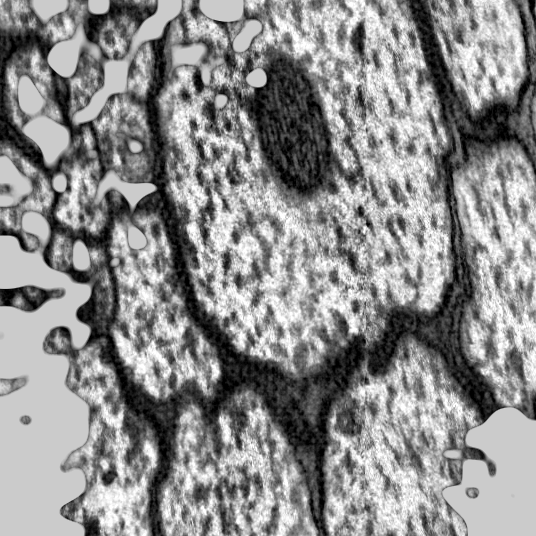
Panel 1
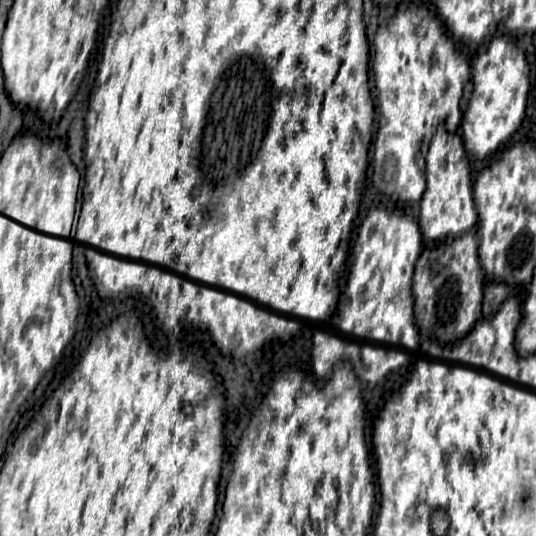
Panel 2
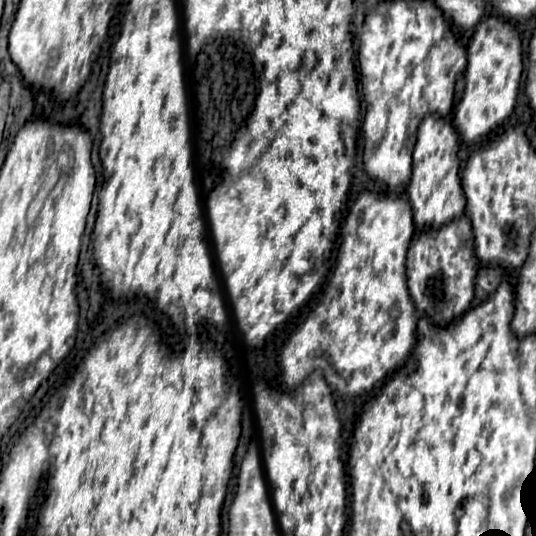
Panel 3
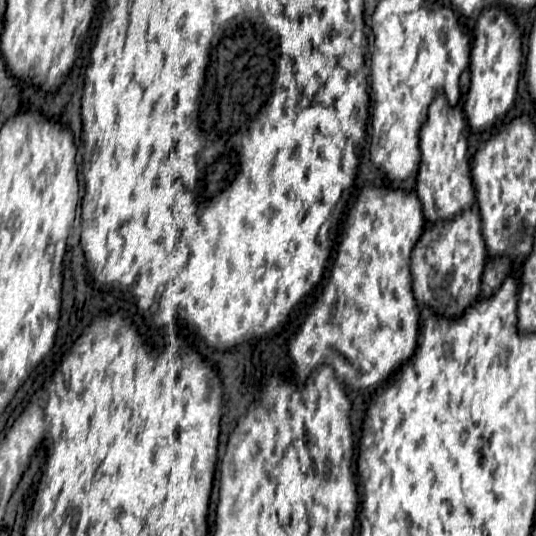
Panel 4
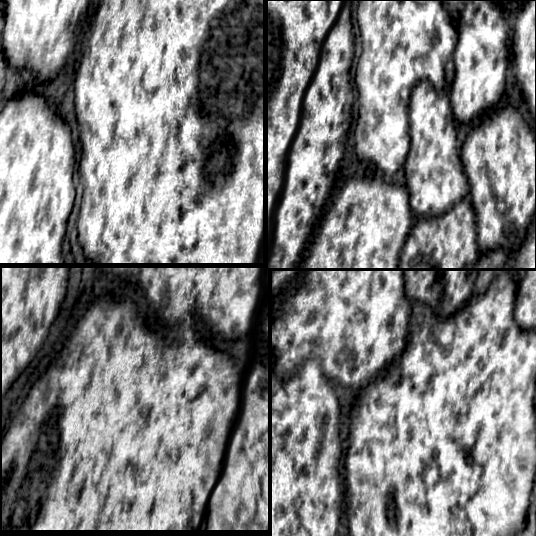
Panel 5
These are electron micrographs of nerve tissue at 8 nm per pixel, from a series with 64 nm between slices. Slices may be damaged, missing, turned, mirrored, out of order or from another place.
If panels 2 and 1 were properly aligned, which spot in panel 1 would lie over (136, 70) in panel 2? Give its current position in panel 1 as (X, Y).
(395, 61)

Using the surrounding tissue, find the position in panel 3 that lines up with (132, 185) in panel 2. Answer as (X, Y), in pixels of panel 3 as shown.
(154, 171)

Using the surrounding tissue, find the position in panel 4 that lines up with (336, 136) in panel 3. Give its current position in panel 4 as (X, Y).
(348, 134)

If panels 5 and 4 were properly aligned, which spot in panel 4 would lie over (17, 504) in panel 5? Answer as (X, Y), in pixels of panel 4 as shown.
(7, 508)

